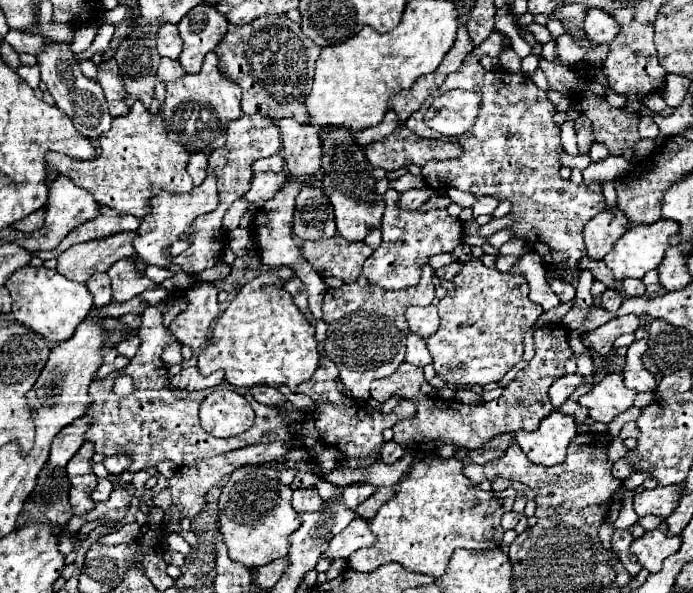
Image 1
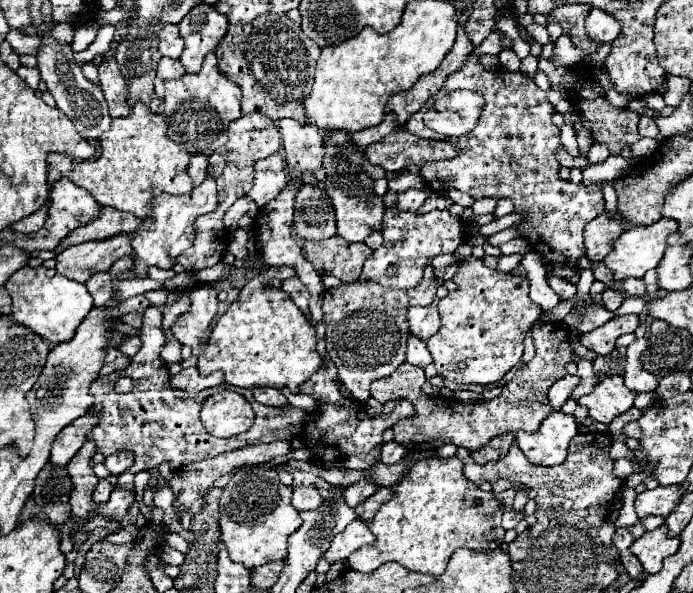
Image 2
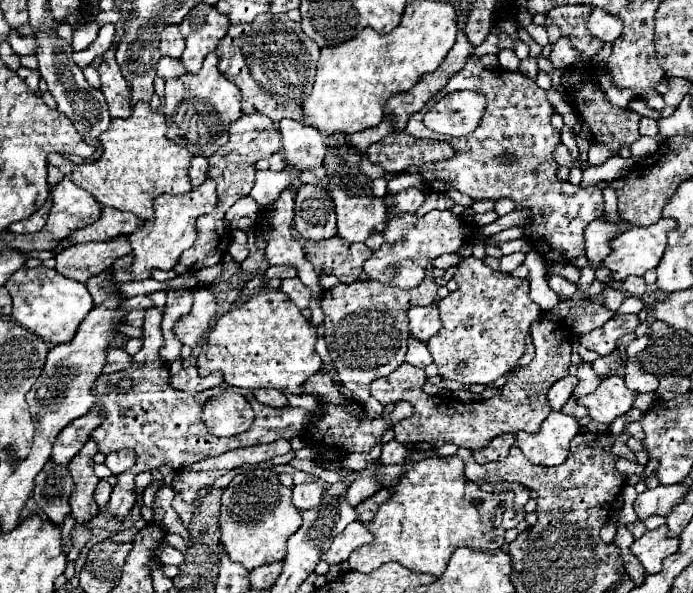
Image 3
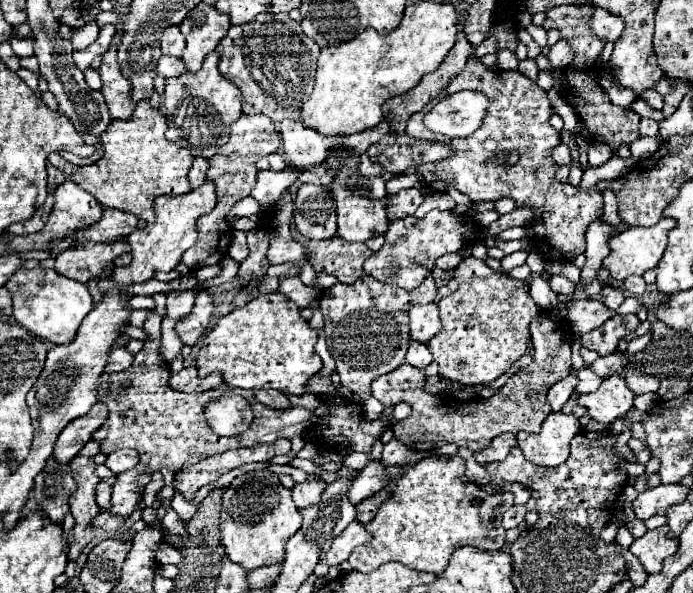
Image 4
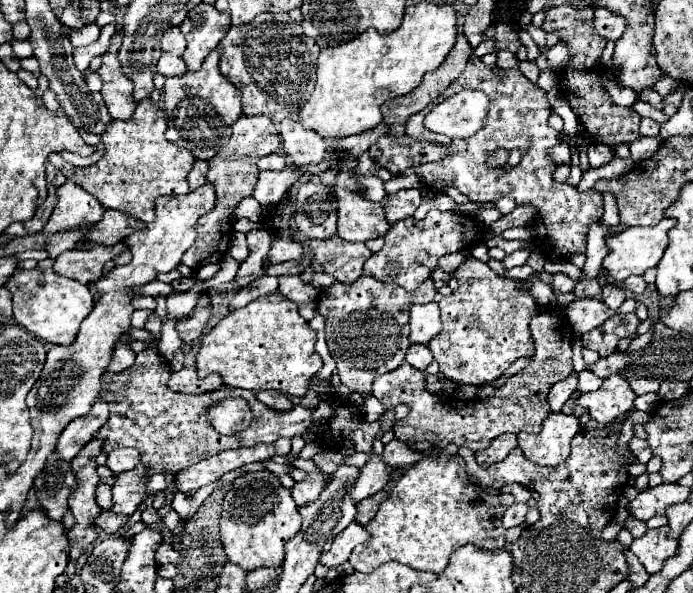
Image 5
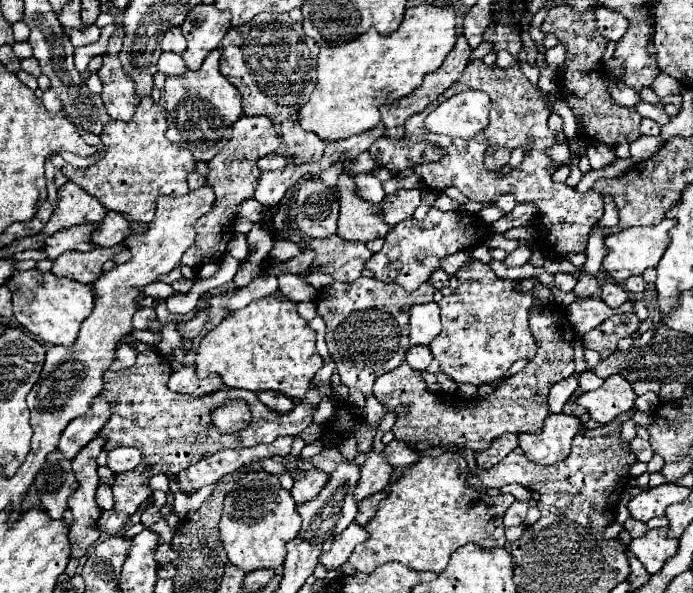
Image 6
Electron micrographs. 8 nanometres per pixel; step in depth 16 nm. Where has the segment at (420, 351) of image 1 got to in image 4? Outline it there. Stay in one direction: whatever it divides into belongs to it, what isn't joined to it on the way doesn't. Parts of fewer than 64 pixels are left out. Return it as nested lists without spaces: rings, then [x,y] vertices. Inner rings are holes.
[[[410,340],[408,352],[406,352],[406,362],[412,364],[412,366],[416,366],[416,368],[426,368],[432,362],[432,354],[426,348],[426,344]]]

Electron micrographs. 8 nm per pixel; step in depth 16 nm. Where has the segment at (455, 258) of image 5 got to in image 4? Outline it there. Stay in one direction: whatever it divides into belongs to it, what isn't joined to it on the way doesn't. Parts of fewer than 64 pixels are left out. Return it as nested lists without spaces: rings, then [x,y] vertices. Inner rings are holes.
[[[444,254],[436,260],[436,266],[442,268],[442,270],[448,270],[448,268],[456,268],[460,264],[462,256],[460,254]]]

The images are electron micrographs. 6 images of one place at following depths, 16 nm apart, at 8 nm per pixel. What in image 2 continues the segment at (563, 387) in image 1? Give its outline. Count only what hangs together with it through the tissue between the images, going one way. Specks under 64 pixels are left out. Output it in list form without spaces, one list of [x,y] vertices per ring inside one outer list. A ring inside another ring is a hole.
[[[562,376],[558,378],[552,386],[550,386],[550,392],[548,392],[548,398],[550,398],[550,404],[554,410],[560,410],[560,406],[570,398],[570,394],[574,392],[574,388],[580,384],[580,376]]]

